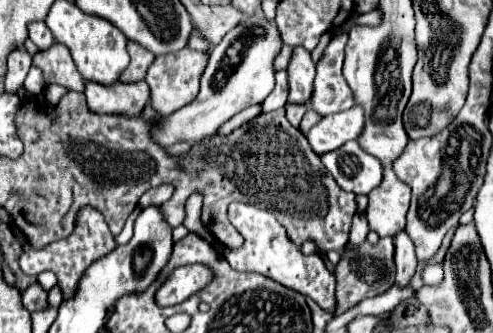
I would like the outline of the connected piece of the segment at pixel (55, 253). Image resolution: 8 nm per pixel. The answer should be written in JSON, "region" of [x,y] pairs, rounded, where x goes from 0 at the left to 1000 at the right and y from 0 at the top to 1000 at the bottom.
{"region":[[[174,619],[166,625],[156,646],[156,658],[195,658],[195,667],[156,667],[156,685],[152,697],[140,709],[140,715],[128,715],[128,721],[112,721],[87,745],[71,745],[63,739],[59,727],[47,733],[47,757],[43,757],[43,775],[39,775],[39,793],[43,793],[43,811],[59,829],[75,829],[91,811],[103,811],[116,823],[120,835],[120,859],[124,859],[124,877],[128,877],[128,901],[140,901],[156,883],[156,853],[164,841],[164,829],[172,823],[172,811],[201,775],[217,769],[221,751],[229,757],[237,745],[237,730],[229,703],[221,697],[221,685],[213,679],[213,658],[209,646]]]}

